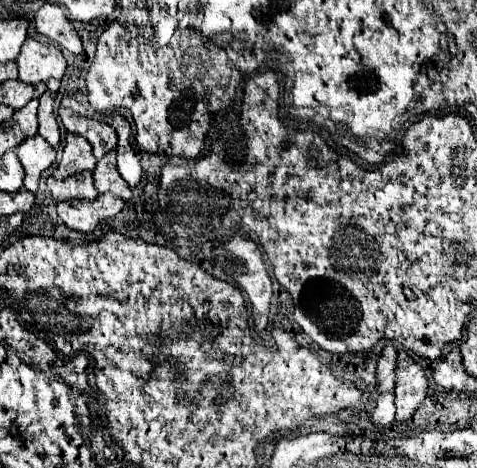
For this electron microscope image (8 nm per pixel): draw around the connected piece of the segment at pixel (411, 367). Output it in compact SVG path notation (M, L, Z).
M398 351L396 361L396 421L406 421L418 409L428 391L424 369L406 353Z

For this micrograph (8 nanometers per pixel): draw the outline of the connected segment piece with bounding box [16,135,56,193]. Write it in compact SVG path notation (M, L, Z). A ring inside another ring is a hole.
M34 135L30 139L26 139L18 149L16 149L16 155L24 167L24 187L26 191L30 193L36 193L38 189L38 179L40 179L40 173L44 169L48 169L54 159L56 159L56 151L54 147L50 147L46 143L46 139L42 139L40 135Z

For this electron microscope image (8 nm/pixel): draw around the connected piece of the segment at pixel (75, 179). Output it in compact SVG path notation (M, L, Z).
M82 171L78 175L70 175L64 181L56 181L54 177L48 177L48 189L56 203L60 201L72 201L72 199L86 199L94 201L98 197L98 191L92 183L92 173Z

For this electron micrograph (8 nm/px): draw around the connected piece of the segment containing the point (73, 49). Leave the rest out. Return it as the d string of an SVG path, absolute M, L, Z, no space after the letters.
M54 3L42 5L38 9L34 21L36 21L36 31L38 33L52 39L62 49L68 49L72 55L82 53L80 37L78 37L76 29L72 27L70 19L66 17L66 13L64 13L64 9L60 5L54 5Z

